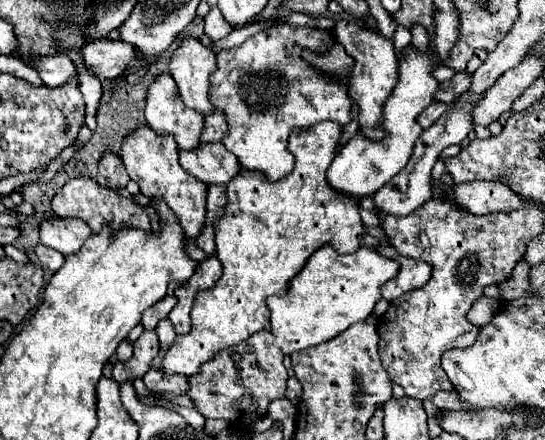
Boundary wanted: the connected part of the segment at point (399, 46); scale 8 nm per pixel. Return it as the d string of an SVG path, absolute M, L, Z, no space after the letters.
M399 26L397 32L395 32L395 38L393 38L393 44L395 44L395 52L397 52L397 56L403 58L405 50L411 46L411 32L409 32L409 28Z

